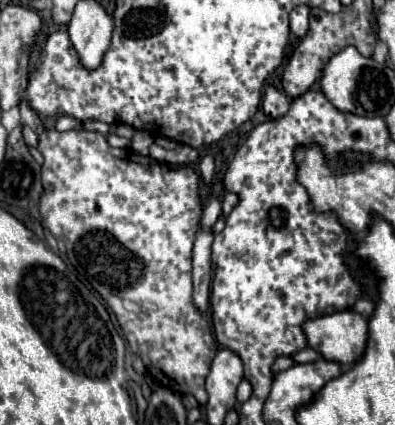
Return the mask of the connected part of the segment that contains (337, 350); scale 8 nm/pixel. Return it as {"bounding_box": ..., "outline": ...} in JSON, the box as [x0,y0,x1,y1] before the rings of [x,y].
{"bounding_box":[305,310,369,366],"outline":[[[353,310],[335,312],[331,316],[307,320],[305,322],[305,336],[307,336],[307,344],[313,350],[317,350],[325,360],[333,360],[341,366],[353,366],[365,354],[367,336],[369,336],[369,320],[365,316],[361,316],[359,312],[353,312]]]}

